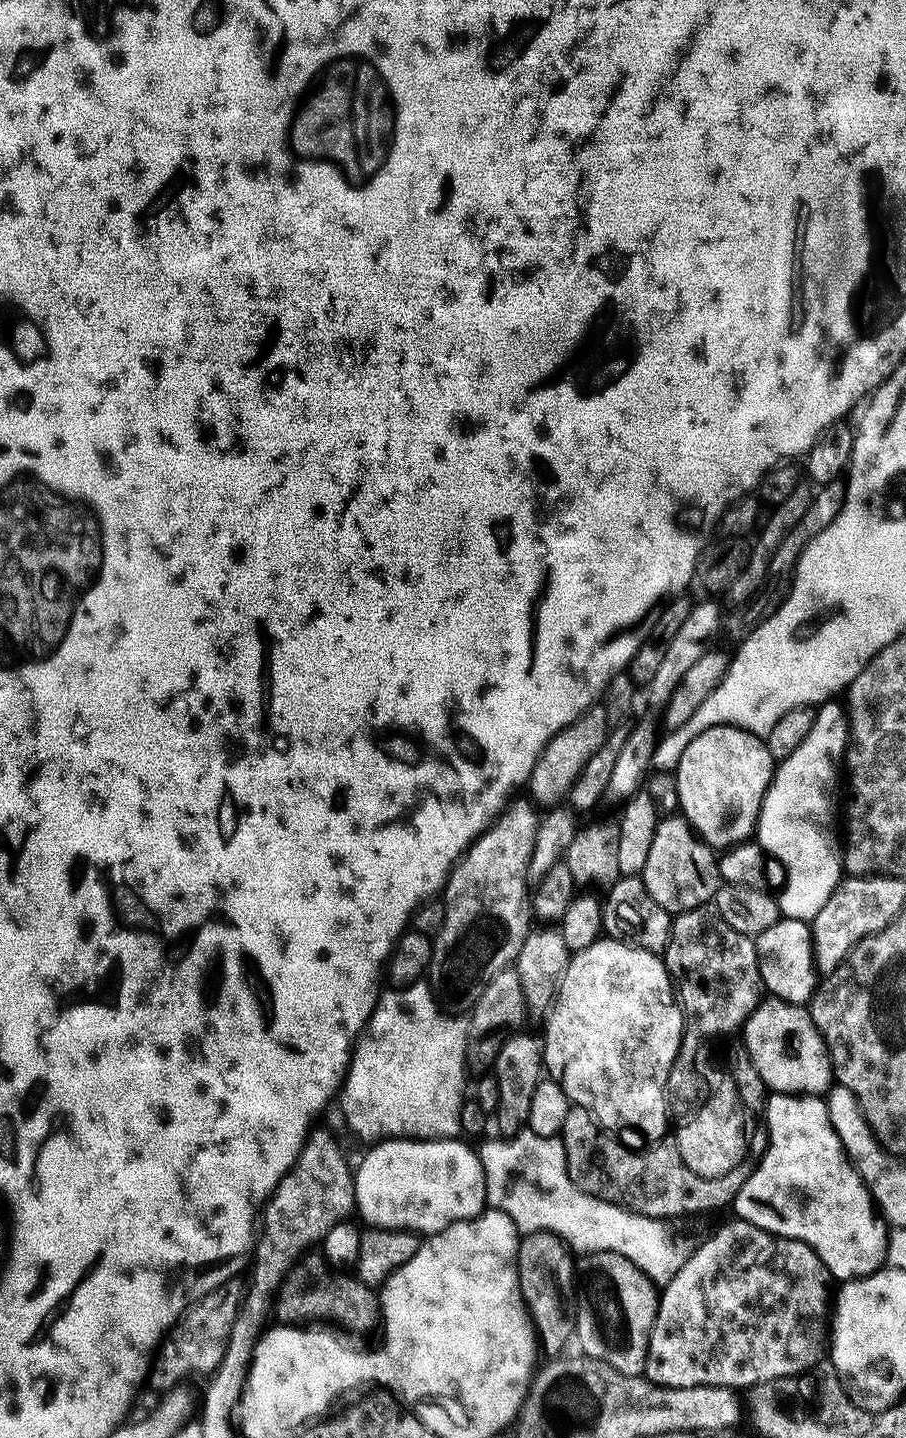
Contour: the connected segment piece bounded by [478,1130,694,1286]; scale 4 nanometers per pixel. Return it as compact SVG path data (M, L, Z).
M521 1130L515 1136L505 1136L497 1138L498 1140L488 1140L481 1148L478 1148L478 1155L484 1171L484 1186L486 1192L486 1204L488 1208L496 1208L502 1214L506 1214L514 1222L517 1232L527 1234L530 1232L550 1232L557 1239L564 1241L565 1245L573 1253L587 1254L590 1252L613 1252L614 1254L622 1254L622 1258L626 1258L630 1262L634 1262L634 1266L640 1271L641 1276L647 1276L649 1280L656 1286L663 1286L670 1282L670 1278L674 1278L674 1274L678 1274L678 1270L682 1270L682 1266L688 1261L688 1256L692 1253L694 1240L691 1240L684 1232L678 1229L668 1229L669 1225L662 1220L655 1220L649 1216L639 1216L637 1212L627 1212L624 1208L619 1208L616 1204L611 1204L605 1200L594 1198L590 1194L586 1194L582 1190L578 1190L578 1186L574 1186L574 1182L570 1182L570 1174L566 1170L566 1150L562 1146L559 1136L543 1136L542 1134L534 1134L527 1130Z

